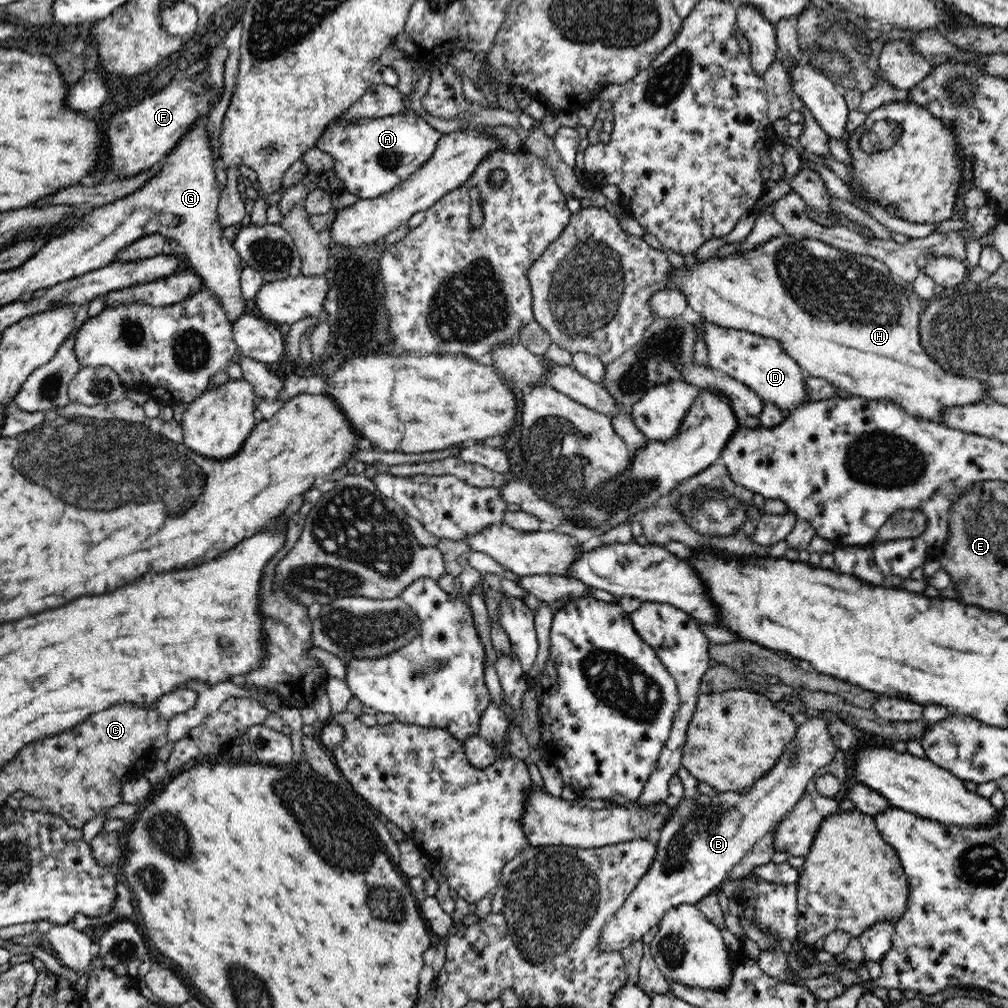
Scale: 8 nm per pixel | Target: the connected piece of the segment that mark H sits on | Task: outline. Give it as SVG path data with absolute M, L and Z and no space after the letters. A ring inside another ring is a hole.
M792 235L776 236L776 238L767 241L764 246L760 246L760 248L756 247L754 250L750 250L750 252L744 252L744 254L734 253L722 257L722 259L718 259L716 255L713 255L705 260L705 262L694 264L694 266L672 267L670 284L667 286L668 288L681 290L685 294L687 306L690 306L694 312L698 312L706 321L716 323L721 327L752 332L753 334L776 340L782 345L782 349L788 353L788 356L791 356L807 375L827 380L834 386L849 392L852 397L860 396L870 400L885 399L894 405L901 406L913 417L934 420L936 422L941 422L941 412L944 409L967 404L991 402L991 398L987 396L989 388L987 388L985 382L962 376L954 376L950 371L946 370L944 365L940 366L926 353L926 349L922 348L922 343L920 343L920 315L916 313L910 301L908 301L906 289L892 278L892 274L886 264L870 255L850 254L817 239L799 239Z

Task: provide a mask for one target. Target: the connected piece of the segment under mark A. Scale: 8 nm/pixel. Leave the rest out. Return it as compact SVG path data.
M398 113L382 118L367 118L342 123L333 121L323 130L316 141L316 148L326 152L334 159L334 176L342 184L338 190L348 190L358 199L372 199L390 192L392 188L404 182L413 172L416 172L436 150L442 133L434 129L426 120L415 113Z

